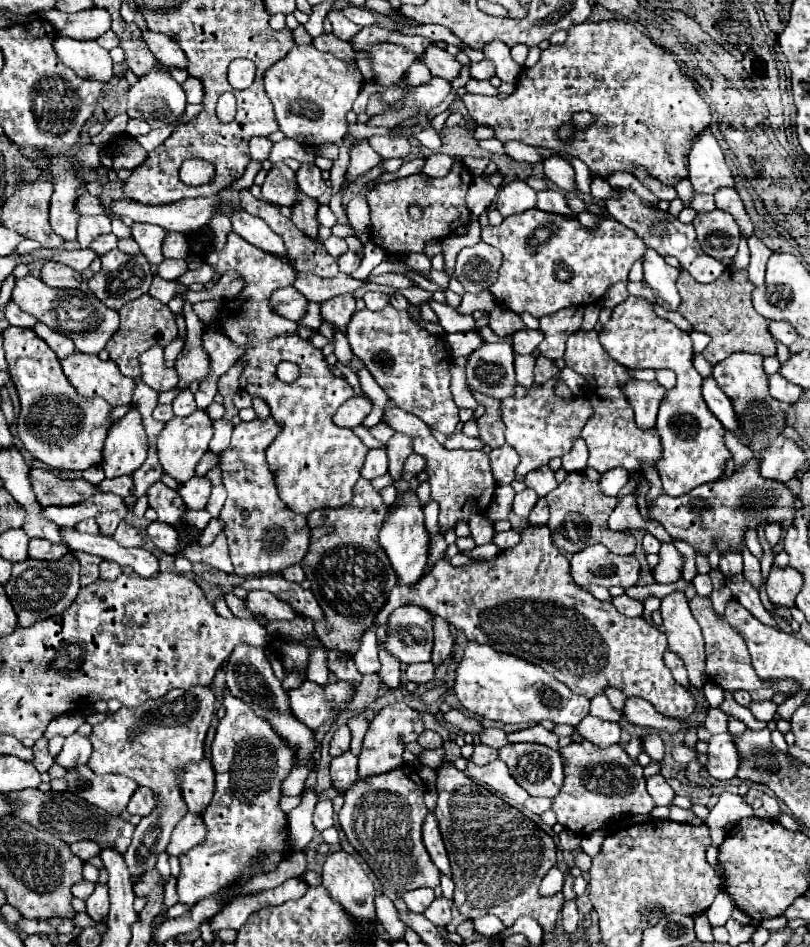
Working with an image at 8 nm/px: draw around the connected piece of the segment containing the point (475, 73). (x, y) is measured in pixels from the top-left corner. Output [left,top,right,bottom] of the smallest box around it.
[470,59,494,79]

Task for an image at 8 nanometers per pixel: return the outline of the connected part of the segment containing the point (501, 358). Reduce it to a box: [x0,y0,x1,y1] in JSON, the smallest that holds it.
[466,341,514,399]

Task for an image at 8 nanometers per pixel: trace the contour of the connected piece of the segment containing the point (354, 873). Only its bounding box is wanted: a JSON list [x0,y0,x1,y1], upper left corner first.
[322,851,374,919]

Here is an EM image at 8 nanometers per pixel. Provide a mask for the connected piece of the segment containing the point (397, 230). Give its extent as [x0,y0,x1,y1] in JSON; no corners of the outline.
[366,161,472,255]

